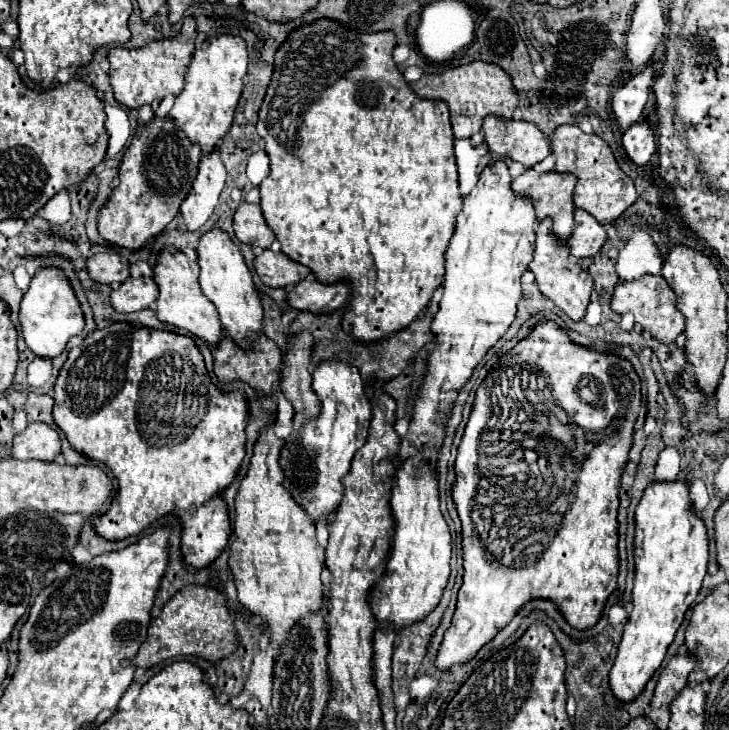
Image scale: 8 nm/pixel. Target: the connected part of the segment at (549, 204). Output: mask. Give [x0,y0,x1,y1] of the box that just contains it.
[512,168,576,240]

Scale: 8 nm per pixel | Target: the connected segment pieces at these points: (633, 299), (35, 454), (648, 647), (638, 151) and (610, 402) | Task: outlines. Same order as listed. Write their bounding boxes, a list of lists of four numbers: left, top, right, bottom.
[[612,276,684,342],[12,422,62,462],[610,478,708,702],[622,120,656,166],[436,322,642,670]]

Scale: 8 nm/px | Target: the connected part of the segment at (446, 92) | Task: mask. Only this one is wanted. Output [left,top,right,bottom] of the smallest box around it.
[410,60,520,138]

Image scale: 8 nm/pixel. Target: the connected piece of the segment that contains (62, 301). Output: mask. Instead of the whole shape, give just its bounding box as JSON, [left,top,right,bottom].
[20,266,84,358]

